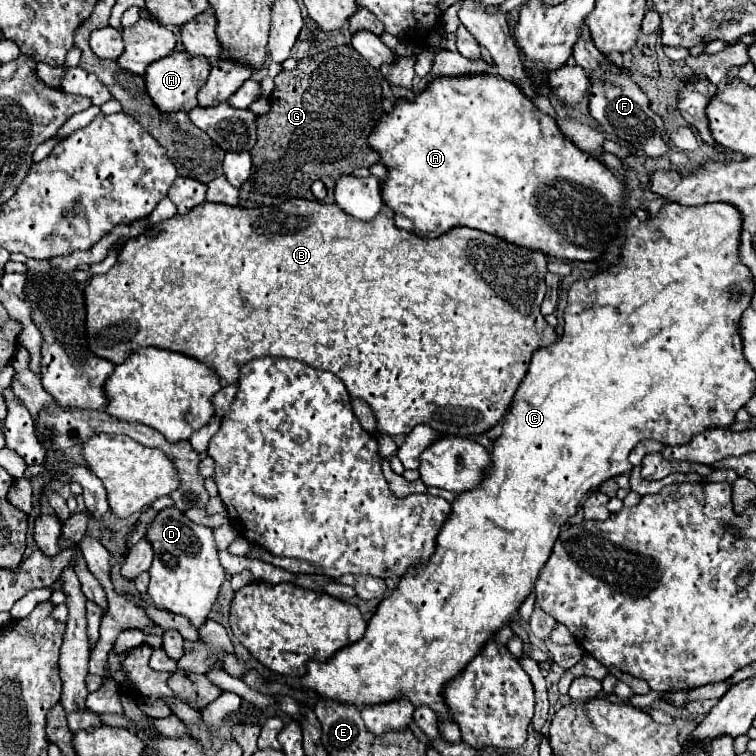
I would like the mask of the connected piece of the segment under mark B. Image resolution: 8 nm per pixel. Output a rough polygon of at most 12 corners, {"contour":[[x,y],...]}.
{"contour":[[206,203],[86,341],[330,371],[378,433],[494,427],[546,255],[382,209]]}

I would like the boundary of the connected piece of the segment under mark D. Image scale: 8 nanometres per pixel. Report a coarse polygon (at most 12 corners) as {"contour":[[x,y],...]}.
{"contour":[[180,509],[150,523],[148,595],[200,627],[224,583],[214,533]]}

